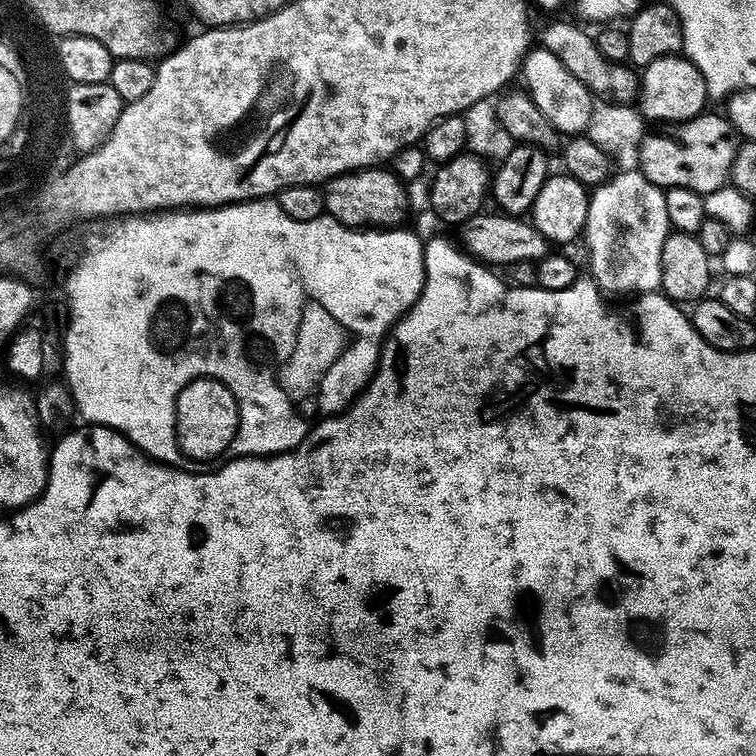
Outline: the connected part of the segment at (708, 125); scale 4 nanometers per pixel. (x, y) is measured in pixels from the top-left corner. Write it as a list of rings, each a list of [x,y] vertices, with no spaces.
[[[711,110],[695,116],[692,120],[684,120],[681,124],[665,127],[660,132],[649,131],[640,144],[639,170],[657,187],[685,188],[698,193],[713,192],[729,183],[730,166],[734,166],[734,156],[738,147],[738,135],[727,115],[715,116]]]

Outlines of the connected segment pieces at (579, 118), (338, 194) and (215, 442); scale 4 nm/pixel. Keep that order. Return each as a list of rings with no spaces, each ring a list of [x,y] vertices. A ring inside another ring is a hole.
[[[539,46],[529,49],[521,63],[520,76],[524,78],[525,91],[560,135],[583,135],[587,131],[595,106],[593,93],[554,54]]]
[[[384,166],[362,168],[336,176],[323,185],[324,211],[342,222],[347,228],[363,229],[365,226],[396,226],[401,223],[408,208],[405,185],[395,172]]]
[[[198,382],[182,390],[178,406],[178,430],[180,446],[184,449],[185,459],[194,466],[208,466],[223,461],[234,449],[228,439],[234,434],[236,424],[236,394],[224,382]]]

